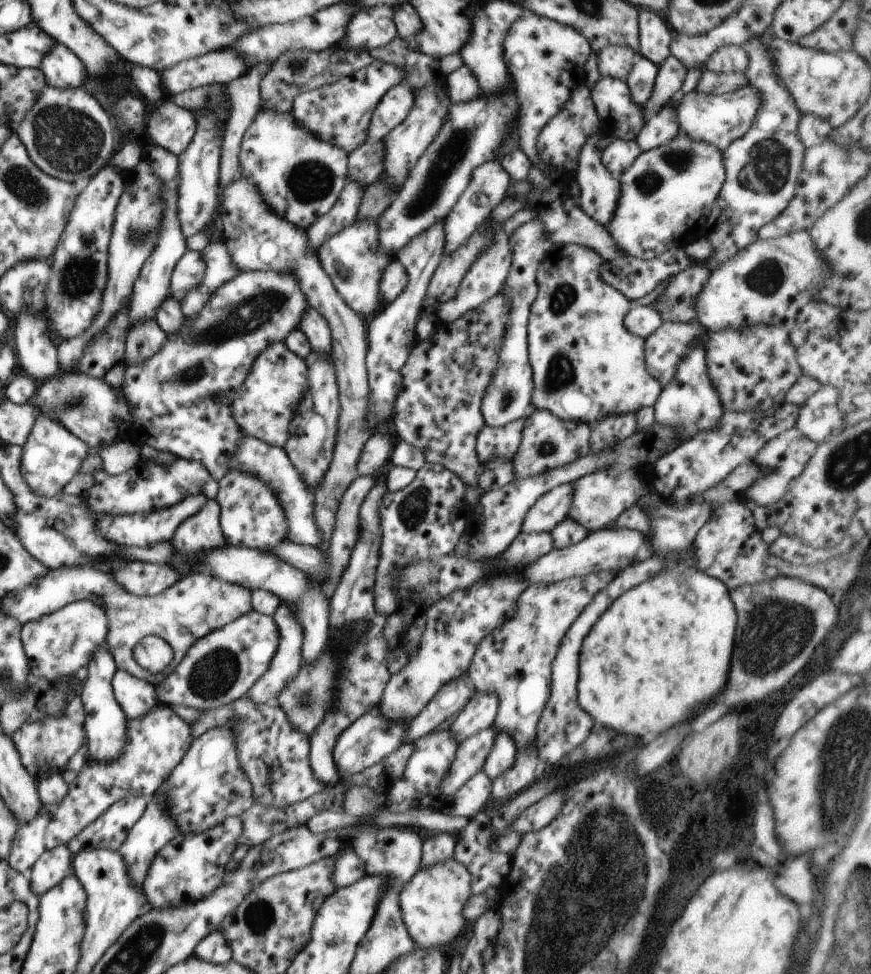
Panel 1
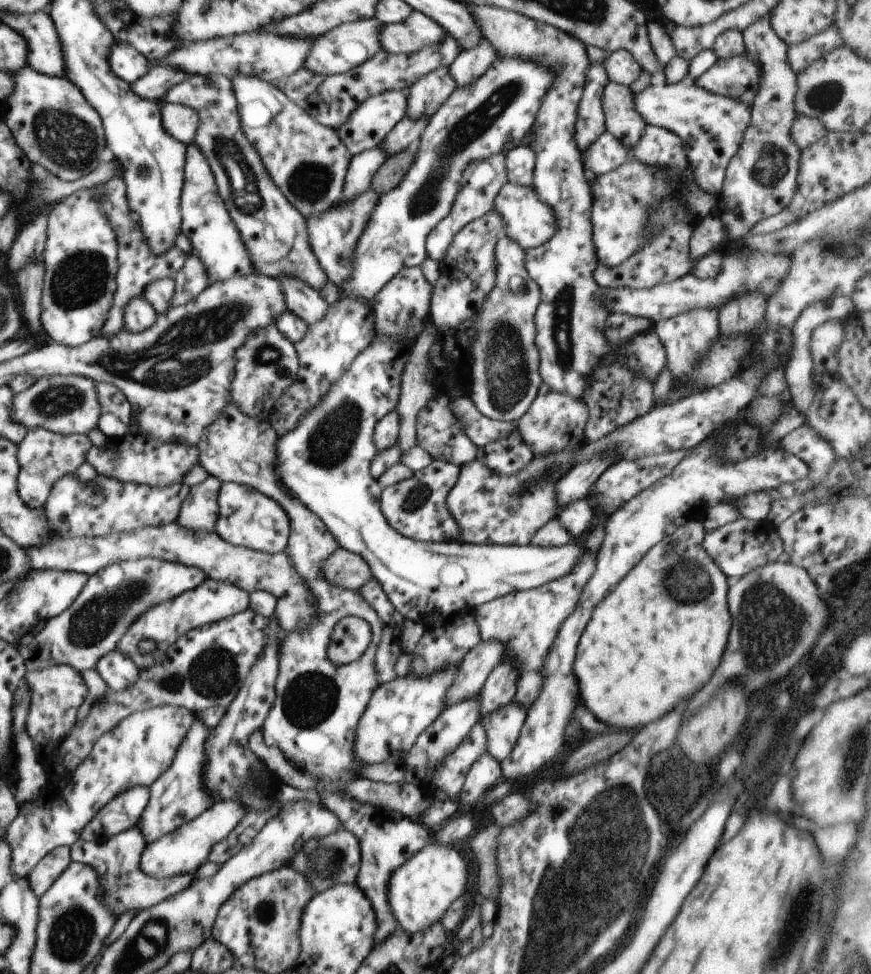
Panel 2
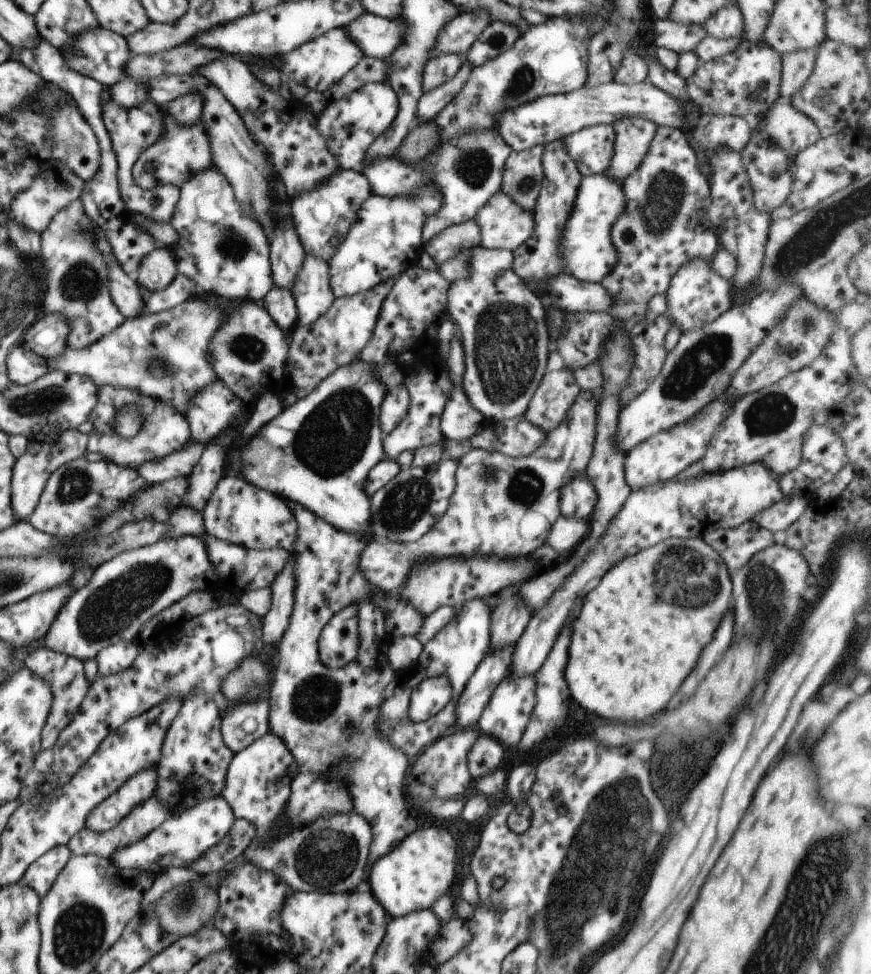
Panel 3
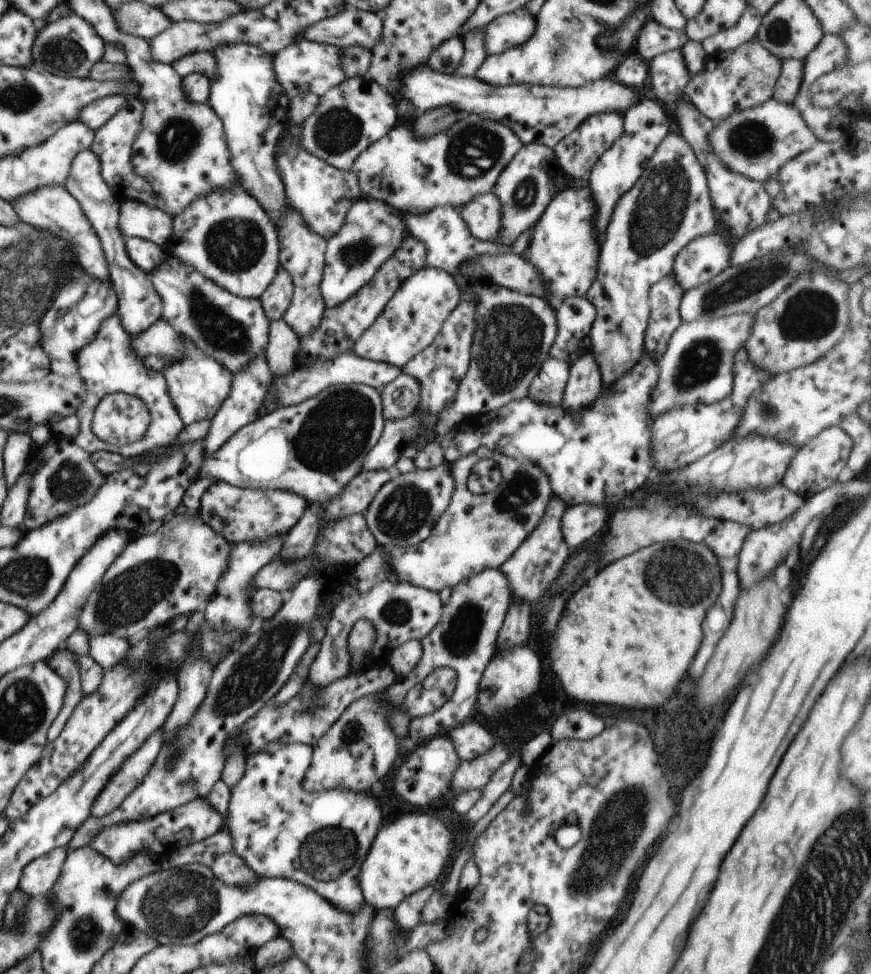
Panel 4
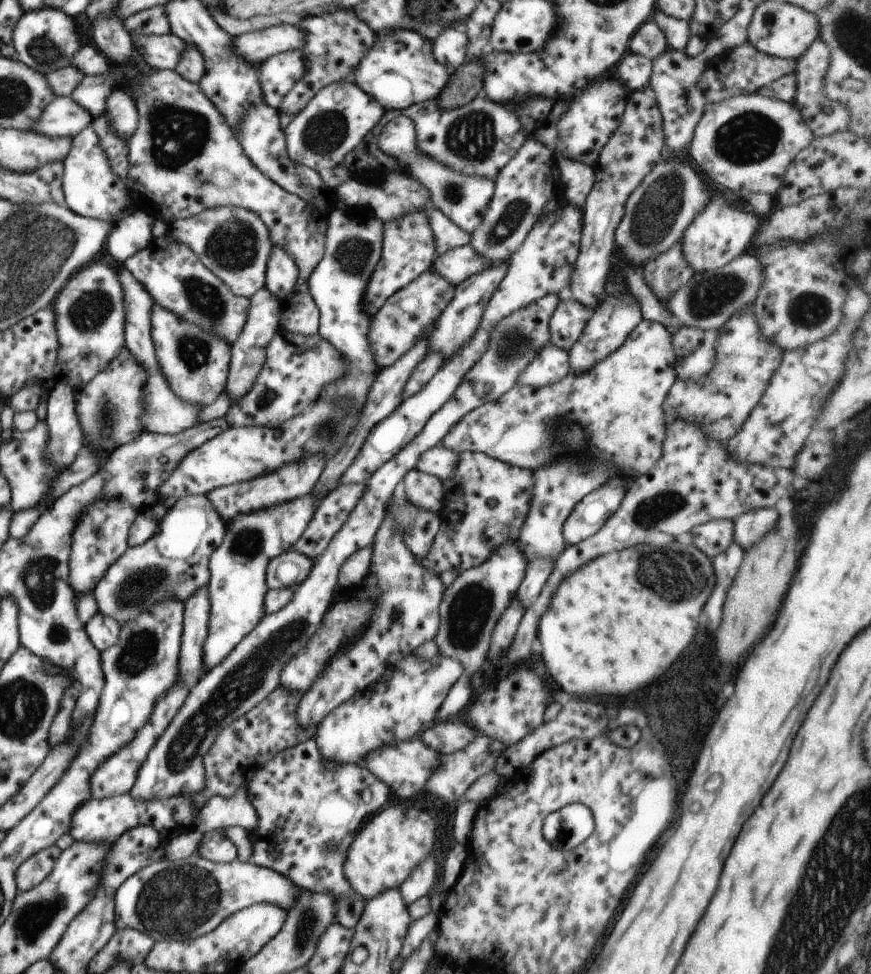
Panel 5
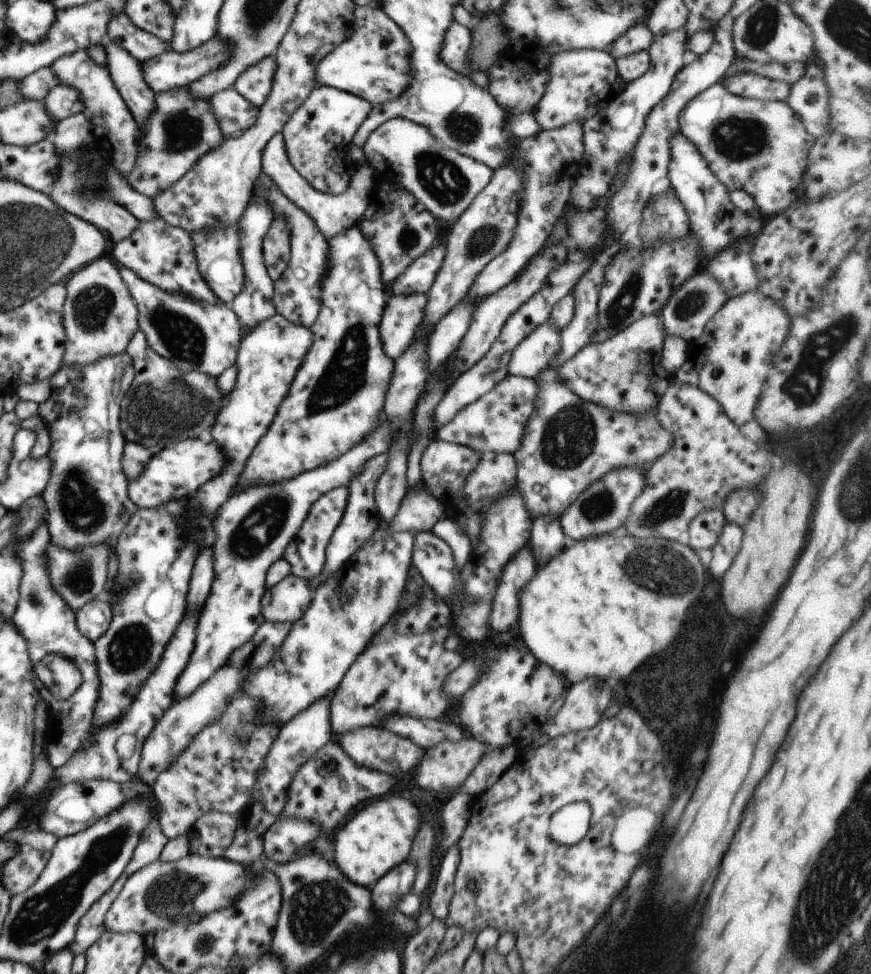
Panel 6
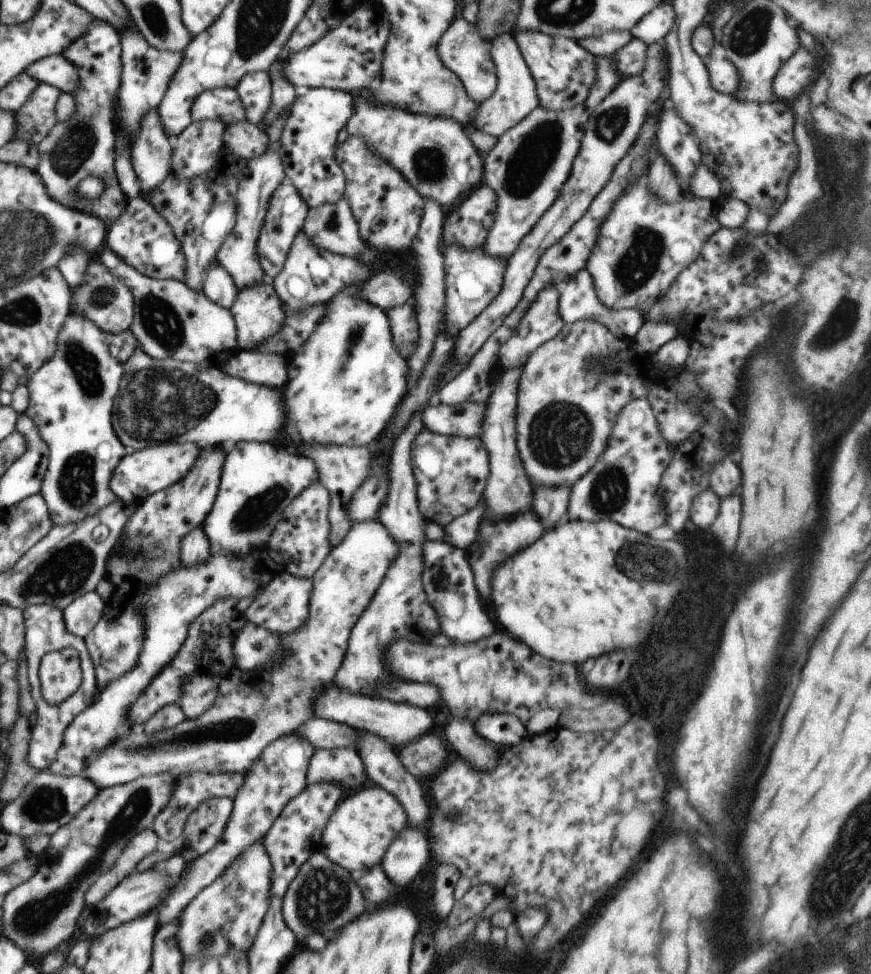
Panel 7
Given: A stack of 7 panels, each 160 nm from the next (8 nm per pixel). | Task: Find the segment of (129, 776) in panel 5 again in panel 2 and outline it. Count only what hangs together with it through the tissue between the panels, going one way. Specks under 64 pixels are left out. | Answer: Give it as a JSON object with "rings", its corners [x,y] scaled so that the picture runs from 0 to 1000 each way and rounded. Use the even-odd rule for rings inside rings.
{"rings":[[[153,808],[131,818],[93,854],[95,863],[123,862],[156,848],[171,822],[171,810]]]}

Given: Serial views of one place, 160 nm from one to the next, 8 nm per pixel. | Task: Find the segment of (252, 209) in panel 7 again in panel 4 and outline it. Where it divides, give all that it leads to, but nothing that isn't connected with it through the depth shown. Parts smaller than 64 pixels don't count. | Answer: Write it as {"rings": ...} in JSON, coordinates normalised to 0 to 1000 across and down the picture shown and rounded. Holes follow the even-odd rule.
{"rings":[[[304,363],[296,364],[285,376],[277,379],[276,383],[268,385],[264,405],[246,429],[242,429],[239,446],[233,452],[233,470],[246,468],[246,465],[249,465],[268,446],[299,428],[296,423],[301,419],[302,411],[312,391],[313,384],[309,379]]]}

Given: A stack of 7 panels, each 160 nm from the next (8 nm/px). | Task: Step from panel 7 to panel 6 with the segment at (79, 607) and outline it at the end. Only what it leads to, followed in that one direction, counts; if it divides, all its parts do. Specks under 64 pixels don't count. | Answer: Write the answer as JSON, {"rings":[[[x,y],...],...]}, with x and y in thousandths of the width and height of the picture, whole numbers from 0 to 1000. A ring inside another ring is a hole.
{"rings":[[[118,613],[108,615],[86,629],[90,645],[107,660],[124,647],[130,636],[130,626]]]}

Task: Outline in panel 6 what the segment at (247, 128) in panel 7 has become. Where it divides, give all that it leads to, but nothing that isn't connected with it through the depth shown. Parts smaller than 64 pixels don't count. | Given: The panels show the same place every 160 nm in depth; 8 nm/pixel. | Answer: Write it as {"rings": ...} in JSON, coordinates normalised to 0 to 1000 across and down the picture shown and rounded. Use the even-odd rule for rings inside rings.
{"rings":[[[321,136],[308,145],[300,160],[301,177],[305,178],[319,191],[320,194],[338,206],[347,216],[350,216],[362,228],[362,231],[370,237],[370,240],[378,245],[388,239],[394,239],[403,232],[411,231],[417,223],[418,217],[426,208],[426,195],[435,194],[436,186],[429,177],[429,172],[423,168],[410,169],[408,178],[402,182],[398,194],[389,200],[382,200],[363,195],[347,180],[333,168],[325,138]]]}

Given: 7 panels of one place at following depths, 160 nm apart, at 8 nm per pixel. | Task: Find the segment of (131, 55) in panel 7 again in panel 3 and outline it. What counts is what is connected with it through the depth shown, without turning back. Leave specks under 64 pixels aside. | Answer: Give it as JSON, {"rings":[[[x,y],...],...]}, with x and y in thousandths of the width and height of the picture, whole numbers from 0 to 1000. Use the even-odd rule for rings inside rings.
{"rings":[[[418,13],[397,30],[403,40],[420,59],[445,61],[463,43],[467,25],[459,18],[442,20],[427,13]]]}

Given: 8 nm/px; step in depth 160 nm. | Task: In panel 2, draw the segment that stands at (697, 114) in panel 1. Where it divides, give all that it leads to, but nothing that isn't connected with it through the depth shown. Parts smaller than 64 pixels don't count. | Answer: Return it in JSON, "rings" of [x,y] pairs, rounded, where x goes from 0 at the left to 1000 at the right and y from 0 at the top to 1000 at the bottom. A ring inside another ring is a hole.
{"rings":[[[792,78],[770,87],[746,87],[735,97],[727,95],[727,100],[742,127],[774,134],[783,143],[792,179],[806,195],[825,201],[837,164],[846,157],[861,127],[862,108],[804,90]]]}

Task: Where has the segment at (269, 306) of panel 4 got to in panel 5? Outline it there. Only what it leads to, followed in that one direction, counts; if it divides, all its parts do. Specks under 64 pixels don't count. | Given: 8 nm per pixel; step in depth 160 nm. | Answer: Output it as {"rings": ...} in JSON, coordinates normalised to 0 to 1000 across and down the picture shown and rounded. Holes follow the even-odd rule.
{"rings":[[[313,251],[304,283],[308,300],[324,310],[335,300],[342,280],[338,266],[324,254]]]}

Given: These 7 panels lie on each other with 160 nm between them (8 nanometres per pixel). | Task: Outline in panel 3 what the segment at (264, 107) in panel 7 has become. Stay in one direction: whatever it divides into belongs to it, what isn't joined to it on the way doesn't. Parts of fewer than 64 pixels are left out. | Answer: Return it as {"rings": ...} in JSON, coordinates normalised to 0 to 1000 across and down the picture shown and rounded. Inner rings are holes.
{"rings":[[[388,28],[370,35],[361,41],[339,49],[331,55],[325,55],[321,72],[326,79],[333,79],[344,86],[350,86],[356,93],[371,95],[387,85],[401,72],[418,60],[416,50],[403,40],[401,33]]]}

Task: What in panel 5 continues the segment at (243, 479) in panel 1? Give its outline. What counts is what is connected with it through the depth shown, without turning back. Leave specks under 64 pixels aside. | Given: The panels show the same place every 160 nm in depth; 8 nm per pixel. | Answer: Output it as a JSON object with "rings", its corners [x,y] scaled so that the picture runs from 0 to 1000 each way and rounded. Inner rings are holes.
{"rings":[[[369,467],[358,468],[354,472],[347,471],[340,476],[333,476],[315,487],[307,487],[272,498],[257,498],[243,502],[235,509],[239,510],[241,517],[246,524],[254,530],[257,538],[262,540],[268,533],[276,531],[279,528],[294,527],[301,523],[315,523],[318,520],[326,518],[333,514],[340,514],[341,511],[356,508],[361,497],[365,495],[369,488],[372,474]]]}

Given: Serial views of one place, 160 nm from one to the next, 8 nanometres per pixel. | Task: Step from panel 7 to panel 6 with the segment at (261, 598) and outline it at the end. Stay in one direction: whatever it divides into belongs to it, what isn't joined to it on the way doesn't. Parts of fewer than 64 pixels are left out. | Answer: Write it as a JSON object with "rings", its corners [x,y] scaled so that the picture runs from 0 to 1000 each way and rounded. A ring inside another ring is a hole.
{"rings":[[[333,589],[304,606],[300,614],[300,627],[305,638],[335,641],[351,628],[357,617],[354,598]]]}

